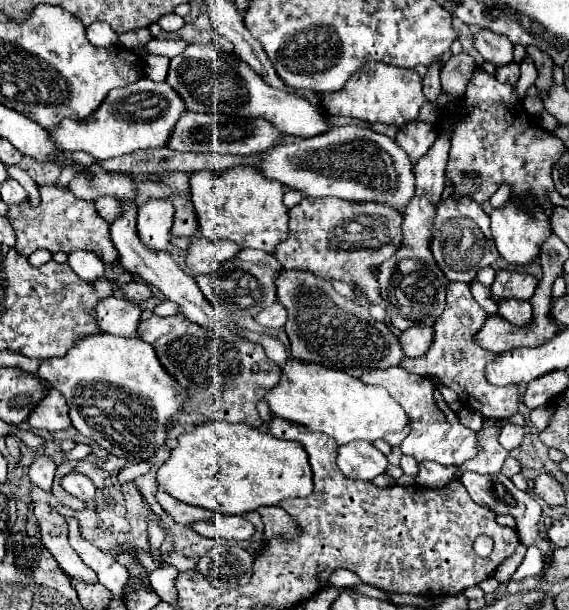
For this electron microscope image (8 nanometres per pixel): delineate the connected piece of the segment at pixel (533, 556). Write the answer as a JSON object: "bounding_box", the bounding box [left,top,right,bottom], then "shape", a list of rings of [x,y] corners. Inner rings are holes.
{"bounding_box":[511,546,543,582],"shape":[[[529,546],[527,554],[525,554],[525,560],[523,560],[521,566],[515,570],[515,574],[511,576],[511,580],[519,582],[519,580],[525,580],[525,578],[537,576],[541,570],[543,570],[543,558],[541,558],[541,552],[539,552],[537,548]]]}

